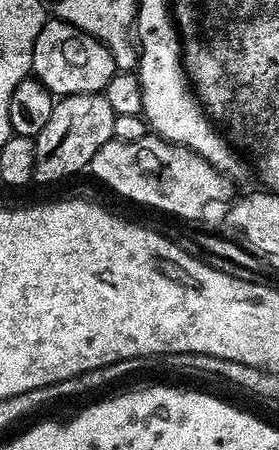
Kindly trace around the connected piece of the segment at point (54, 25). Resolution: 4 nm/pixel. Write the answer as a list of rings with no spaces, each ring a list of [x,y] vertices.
[[[56,18],[46,19],[35,38],[32,75],[55,98],[71,94],[104,93],[107,82],[118,71],[115,58],[102,40]]]

